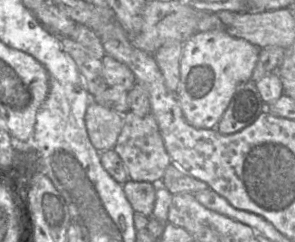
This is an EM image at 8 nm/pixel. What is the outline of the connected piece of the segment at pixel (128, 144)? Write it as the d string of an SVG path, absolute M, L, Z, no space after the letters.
M132 112L124 115L124 126L114 146L122 159L130 180L161 183L165 170L171 163L155 117L149 113L139 117Z

